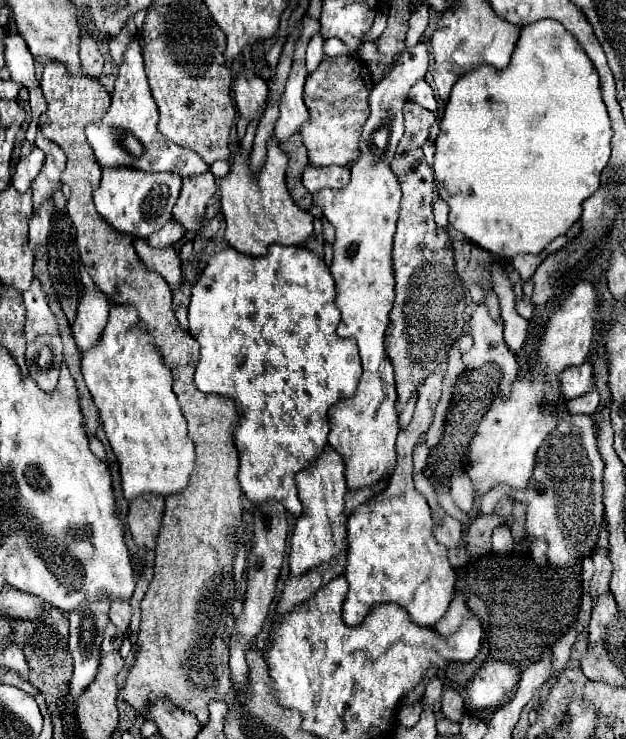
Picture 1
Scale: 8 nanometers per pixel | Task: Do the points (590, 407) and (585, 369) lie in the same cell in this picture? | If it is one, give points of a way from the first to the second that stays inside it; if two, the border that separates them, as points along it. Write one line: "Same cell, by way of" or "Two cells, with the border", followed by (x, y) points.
Two cells, with the border (564, 402), (577, 398), (578, 396), (582, 396), (582, 394), (589, 392), (594, 386)

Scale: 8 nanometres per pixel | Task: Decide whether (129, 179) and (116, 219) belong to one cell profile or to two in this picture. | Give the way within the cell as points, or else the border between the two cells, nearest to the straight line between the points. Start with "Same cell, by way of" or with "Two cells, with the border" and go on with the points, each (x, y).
Same cell, by way of (122, 200)

